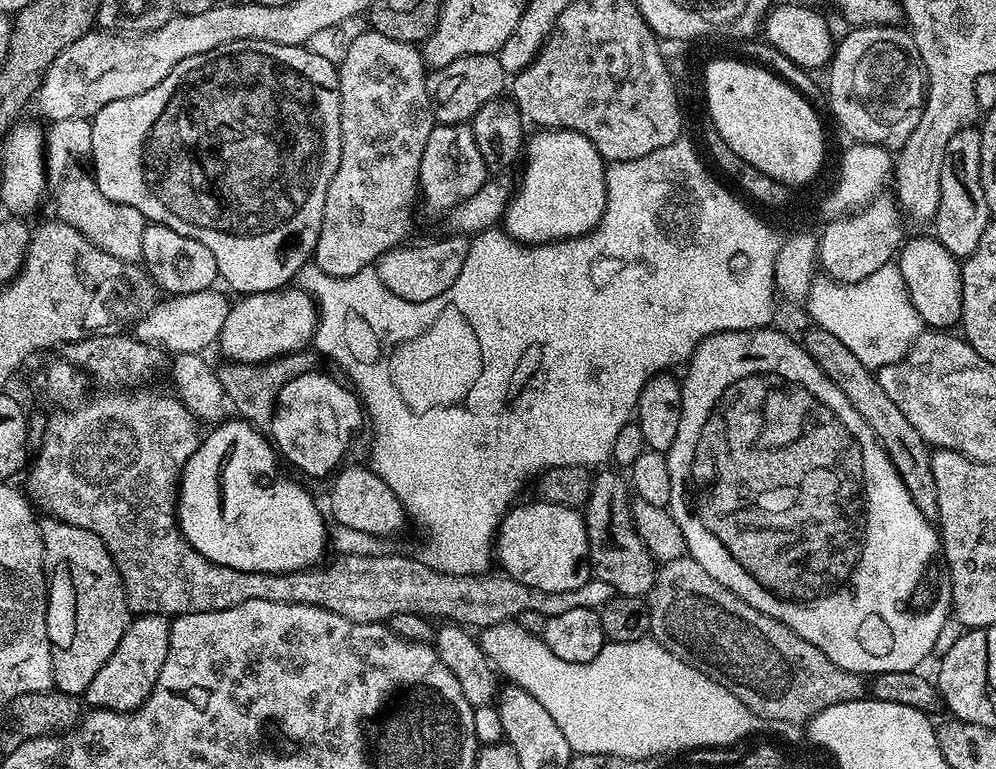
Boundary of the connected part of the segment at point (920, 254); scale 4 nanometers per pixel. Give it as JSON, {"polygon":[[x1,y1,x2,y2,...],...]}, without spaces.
{"polygon":[[935,235,916,236,912,241,905,243,898,253,898,267,906,290,910,294,910,302,914,310,918,310,918,318,921,325,927,326,932,330,952,330,960,324,960,315,962,314,962,267,961,261,942,242,938,242]]}

